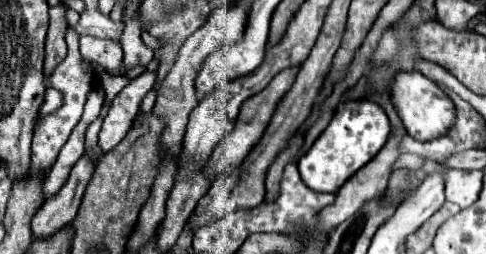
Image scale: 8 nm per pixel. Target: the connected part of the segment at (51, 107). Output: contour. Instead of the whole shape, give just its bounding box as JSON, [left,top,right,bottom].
[40,87,62,115]

